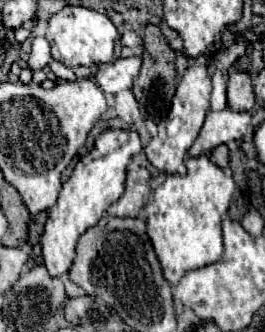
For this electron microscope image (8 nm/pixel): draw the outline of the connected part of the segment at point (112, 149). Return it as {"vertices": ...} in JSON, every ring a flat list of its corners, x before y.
{"vertices":[[109,130,101,134,101,138,95,142,95,148,91,152,81,156,73,174,63,184,57,204,49,210,49,220,45,222,45,232,41,236,43,260,51,276,55,278,67,276,75,260,75,246,79,236,87,228,95,226,101,220,103,212,121,198,125,184,125,168,129,160,139,152,141,152,141,142,137,132]]}

